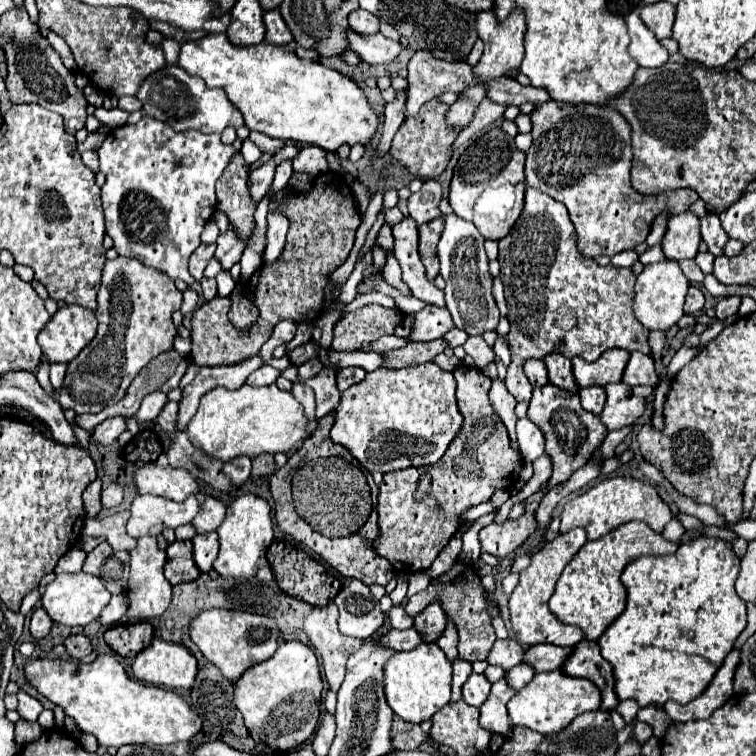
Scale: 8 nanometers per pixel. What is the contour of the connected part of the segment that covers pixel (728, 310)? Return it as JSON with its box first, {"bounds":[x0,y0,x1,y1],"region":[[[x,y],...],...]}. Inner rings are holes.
{"bounds":[716,296,740,320],"region":[[[728,296],[728,298],[722,298],[718,304],[716,304],[716,316],[720,320],[728,318],[728,316],[734,316],[738,312],[738,304],[740,304],[740,296]]]}

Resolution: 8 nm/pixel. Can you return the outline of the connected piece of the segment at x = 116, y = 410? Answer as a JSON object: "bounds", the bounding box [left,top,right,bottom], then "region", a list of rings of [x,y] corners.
{"bounds":[76,350,192,432],"region":[[[170,350],[170,352],[162,352],[162,356],[156,356],[146,368],[142,368],[142,372],[134,378],[134,382],[130,384],[130,388],[126,390],[126,396],[118,402],[118,404],[114,404],[114,406],[110,406],[110,408],[104,408],[102,412],[98,412],[98,414],[86,414],[86,416],[76,416],[76,424],[78,426],[82,426],[84,430],[88,430],[88,432],[92,432],[94,430],[94,426],[96,424],[100,424],[102,420],[106,420],[106,418],[112,418],[112,416],[134,416],[136,412],[138,412],[138,408],[140,408],[140,402],[144,400],[144,396],[146,394],[150,394],[150,392],[154,392],[154,390],[162,390],[162,392],[168,392],[168,390],[172,390],[172,388],[176,388],[178,386],[178,382],[180,382],[180,378],[184,376],[184,372],[186,372],[186,368],[188,368],[188,364],[192,362],[192,358],[190,356],[182,356],[182,354],[178,354],[176,350]]]}

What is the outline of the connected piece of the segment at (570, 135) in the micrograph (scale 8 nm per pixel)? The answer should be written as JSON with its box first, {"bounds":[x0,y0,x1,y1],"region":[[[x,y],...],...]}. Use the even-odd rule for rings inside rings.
{"bounds":[526,102,698,258],"region":[[[544,102],[534,108],[530,114],[532,120],[532,138],[534,144],[526,152],[526,186],[536,188],[554,200],[562,202],[568,208],[570,220],[576,228],[578,250],[584,258],[600,258],[614,256],[622,250],[634,250],[640,242],[650,234],[652,220],[658,212],[668,210],[672,214],[680,214],[688,210],[692,202],[698,200],[698,194],[690,188],[668,190],[656,196],[638,194],[630,184],[630,168],[632,168],[632,146],[630,146],[630,124],[624,116],[612,106],[598,104],[558,104]]]}

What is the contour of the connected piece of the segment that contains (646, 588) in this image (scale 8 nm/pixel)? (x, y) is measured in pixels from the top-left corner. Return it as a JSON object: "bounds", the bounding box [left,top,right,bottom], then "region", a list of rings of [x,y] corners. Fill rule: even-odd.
{"bounds":[598,536,746,706],"region":[[[696,536],[680,544],[670,556],[642,556],[624,568],[622,584],[628,592],[626,610],[598,640],[602,656],[614,668],[616,696],[620,700],[634,698],[640,706],[664,706],[668,700],[688,704],[706,690],[726,654],[732,650],[734,640],[746,628],[746,604],[742,604],[734,590],[738,568],[740,558],[734,554],[732,544],[706,536]]]}

